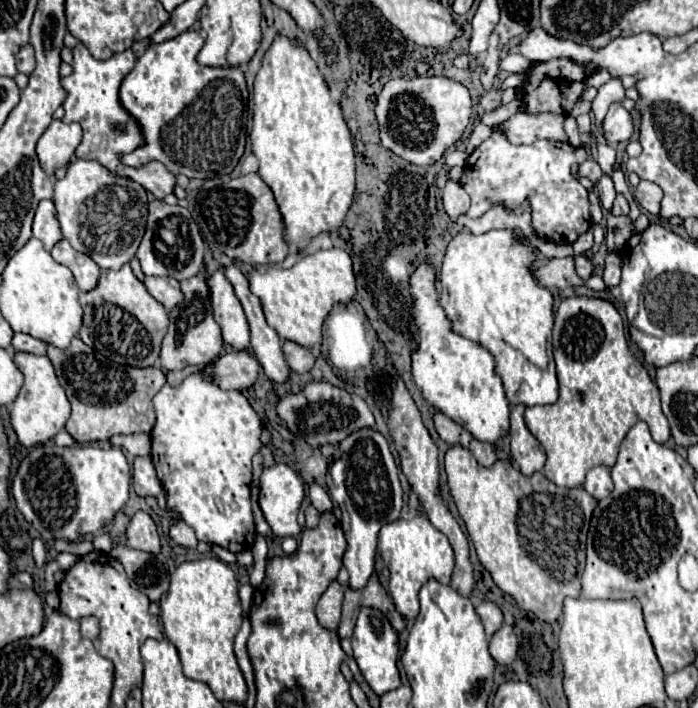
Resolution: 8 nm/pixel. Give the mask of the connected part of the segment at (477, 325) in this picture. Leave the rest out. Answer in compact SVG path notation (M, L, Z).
M490 230L486 234L458 234L448 244L442 270L440 270L440 306L444 308L450 326L456 334L478 342L486 348L496 364L496 374L504 384L508 404L554 404L558 400L556 372L550 370L548 342L552 342L552 294L538 286L530 274L530 264L536 260L532 246L514 242L508 230Z

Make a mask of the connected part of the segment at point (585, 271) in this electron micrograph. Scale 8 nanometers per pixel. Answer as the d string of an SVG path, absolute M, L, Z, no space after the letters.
M578 254L578 256L574 256L574 262L576 262L576 272L580 274L580 278L584 278L584 280L590 278L590 274L594 270L592 260L586 254Z

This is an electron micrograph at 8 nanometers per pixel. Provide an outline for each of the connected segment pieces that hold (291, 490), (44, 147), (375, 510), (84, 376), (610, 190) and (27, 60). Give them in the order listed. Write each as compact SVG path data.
M274 464L272 468L266 468L260 476L260 496L258 504L262 508L262 514L266 522L270 524L274 536L284 538L284 536L298 536L302 532L302 526L298 524L298 510L304 500L304 484L300 476L286 464Z
M54 120L36 144L36 154L42 170L54 178L58 168L66 168L82 142L82 128L78 124L64 124Z
M372 428L350 434L338 446L338 456L330 464L330 478L330 496L334 502L338 502L342 510L342 530L348 544L344 552L344 566L350 574L348 588L360 590L368 584L374 572L376 538L380 528L392 520L398 520L402 510L398 468L394 464L386 438Z
M80 338L64 350L48 346L48 358L56 370L60 386L66 390L68 402L72 404L72 414L66 422L66 430L74 436L78 444L104 442L114 434L134 434L150 432L154 426L152 396L166 384L166 374L162 368L130 368L130 366L110 366L102 364L94 350L86 346Z
M604 174L598 182L596 182L596 190L600 194L600 202L606 210L610 210L614 198L616 198L616 190L614 190L614 184L612 184L612 178L610 174Z
M24 44L16 56L18 60L18 70L24 74L30 74L34 70L34 50L30 44Z

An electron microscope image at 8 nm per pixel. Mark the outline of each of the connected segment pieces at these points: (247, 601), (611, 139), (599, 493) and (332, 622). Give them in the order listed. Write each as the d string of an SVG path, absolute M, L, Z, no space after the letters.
M240 584L238 594L240 594L240 602L242 602L242 616L248 618L248 610L250 610L250 604L252 604L252 586Z
M612 104L606 118L604 118L604 138L608 140L608 144L616 146L622 140L628 140L634 132L632 120L630 120L630 112L626 108L622 108L620 104Z
M596 466L586 474L586 482L584 482L584 490L596 498L602 500L612 492L612 478L610 478L610 468L606 466Z
M334 580L326 592L322 594L322 598L316 604L316 616L318 622L328 628L328 630L336 630L340 624L340 606L342 606L342 598L344 598L344 586Z

